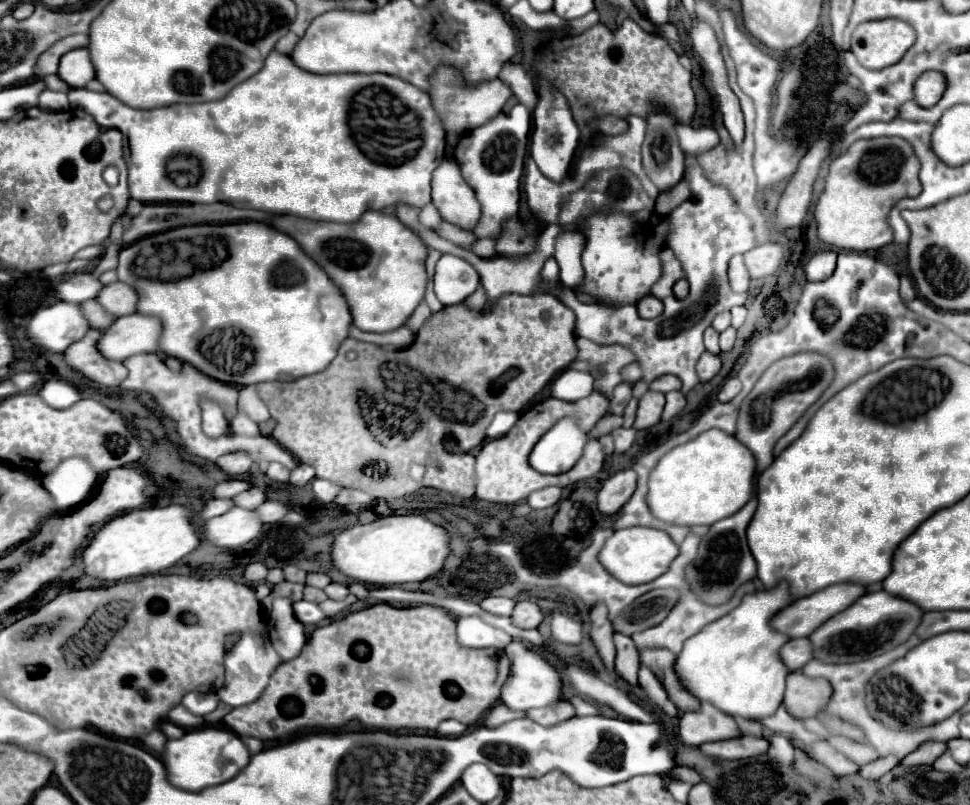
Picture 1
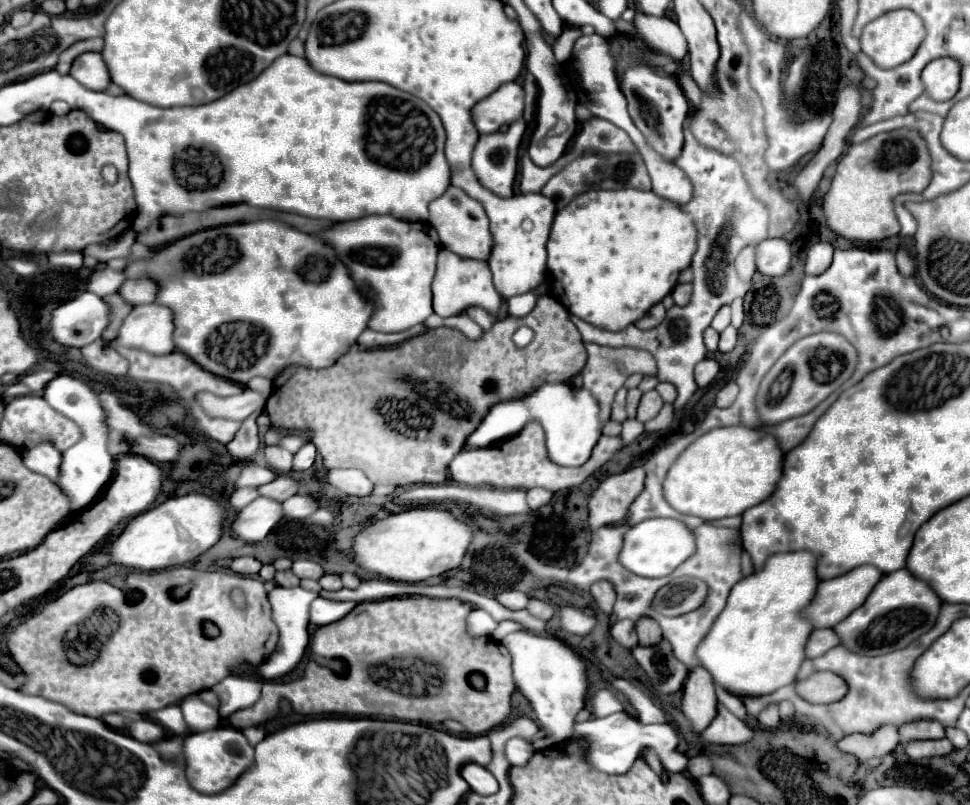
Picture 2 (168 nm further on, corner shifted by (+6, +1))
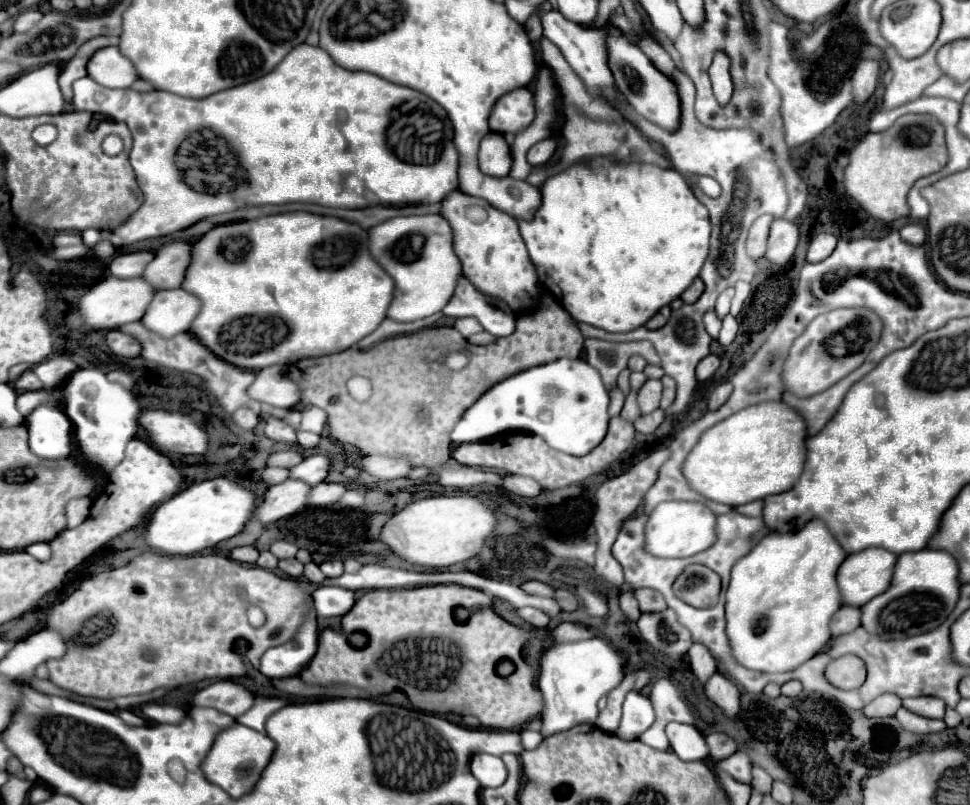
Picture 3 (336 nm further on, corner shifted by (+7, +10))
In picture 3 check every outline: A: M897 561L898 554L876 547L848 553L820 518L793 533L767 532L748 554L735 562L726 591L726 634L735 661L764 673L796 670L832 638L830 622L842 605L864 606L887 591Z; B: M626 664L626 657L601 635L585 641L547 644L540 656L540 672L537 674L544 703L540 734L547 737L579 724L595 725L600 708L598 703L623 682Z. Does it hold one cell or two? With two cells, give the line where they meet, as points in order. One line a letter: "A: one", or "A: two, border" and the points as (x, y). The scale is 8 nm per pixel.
A: two, border (848, 553), (836, 571), (835, 577), (843, 604)
B: one

